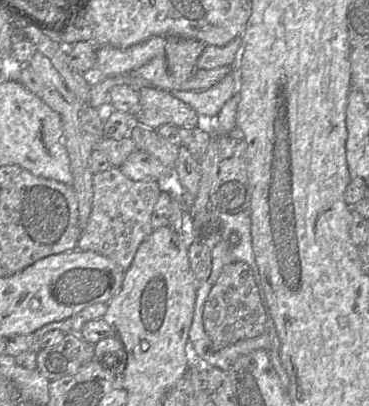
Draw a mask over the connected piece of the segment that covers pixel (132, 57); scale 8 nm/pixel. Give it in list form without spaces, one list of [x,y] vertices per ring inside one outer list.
[[[155,35],[127,48],[96,46],[96,68],[106,77],[128,75],[155,57],[164,57],[166,37]]]

